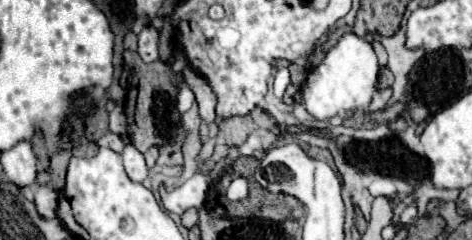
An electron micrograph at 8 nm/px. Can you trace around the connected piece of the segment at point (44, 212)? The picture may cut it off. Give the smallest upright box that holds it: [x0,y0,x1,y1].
[35,187,57,219]

